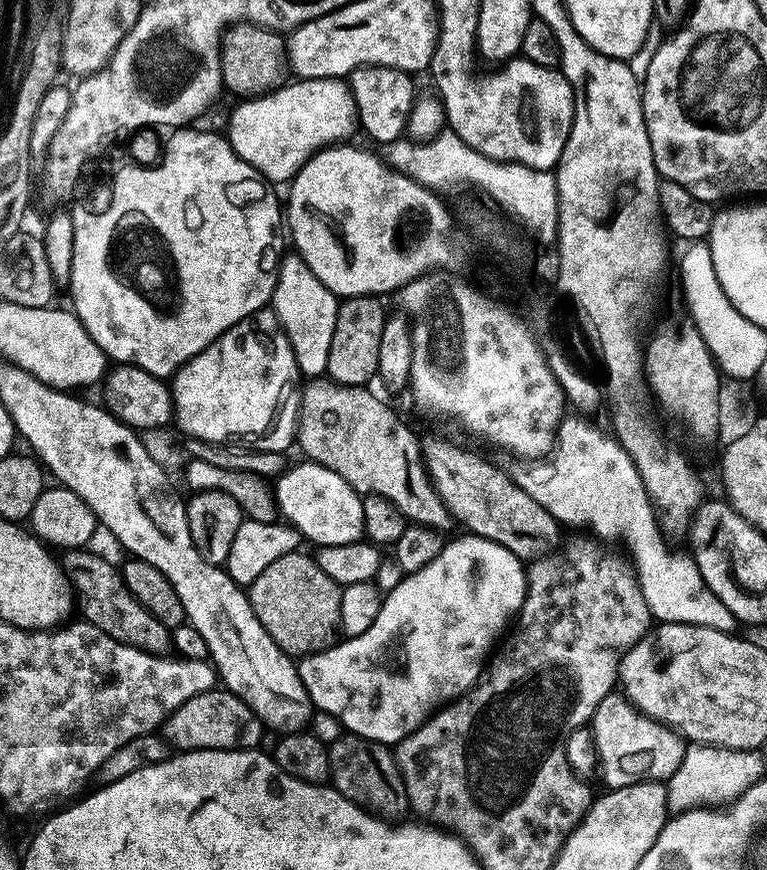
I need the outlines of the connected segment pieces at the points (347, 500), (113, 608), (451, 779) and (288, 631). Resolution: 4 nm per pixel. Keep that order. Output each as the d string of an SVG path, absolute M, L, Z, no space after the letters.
M303 463L296 464L293 468L291 465L287 470L281 472L275 481L274 497L279 515L300 531L305 541L313 540L316 546L329 548L339 544L353 544L355 540L361 539L364 536L364 519L362 518L364 501L361 493L354 491L342 477L334 474L334 470L321 464Z
M68 550L63 553L62 567L71 591L74 593L74 600L80 603L80 612L85 621L93 624L97 632L114 638L114 642L122 642L126 646L134 646L134 650L142 650L144 654L155 656L169 655L174 648L173 633L126 586L121 569L116 568L108 560L88 552L92 550Z
M580 552L569 560L563 560L560 554L549 554L531 561L527 569L528 597L524 599L520 614L514 621L514 627L511 629L512 637L508 641L507 639L503 641L504 649L502 644L499 651L487 661L482 679L469 692L433 712L421 724L418 731L409 732L407 738L401 740L398 745L395 757L397 764L400 765L400 772L404 776L409 807L418 804L418 800L564 800L564 802L574 802L576 810L582 806L589 808L592 805L594 792L591 792L572 773L564 743L571 738L572 732L578 731L583 724L585 727L591 721L602 698L606 698L617 687L621 658L649 632L654 624L652 611L646 606L646 600L633 573L627 567L625 568L614 557L599 556L596 552Z
M297 550L290 554L282 554L278 562L270 562L262 574L258 574L260 584L264 584L264 620L265 628L272 628L270 638L274 642L280 640L302 640L306 632L310 632L310 622L326 622L340 616L341 585L334 582L321 570L319 563Z

